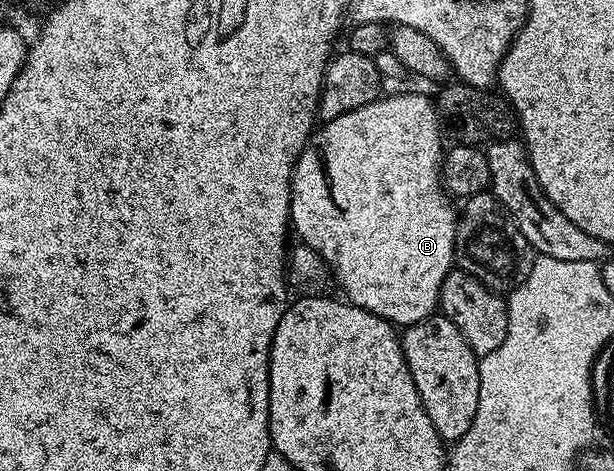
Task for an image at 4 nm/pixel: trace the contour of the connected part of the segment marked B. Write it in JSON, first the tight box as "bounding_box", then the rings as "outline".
{"bounding_box":[290,93,457,327],"outline":[[[395,93],[392,97],[380,96],[378,100],[365,103],[365,107],[357,107],[347,111],[345,115],[337,115],[337,119],[320,124],[312,132],[310,141],[301,151],[297,163],[291,172],[291,224],[290,228],[299,236],[298,240],[308,245],[321,259],[329,270],[333,281],[343,288],[342,296],[348,302],[373,315],[383,317],[396,327],[406,327],[424,321],[436,312],[439,303],[439,292],[450,275],[455,259],[455,227],[457,224],[457,205],[444,190],[441,170],[445,154],[443,133],[439,130],[440,114],[437,105],[423,93]]]}

